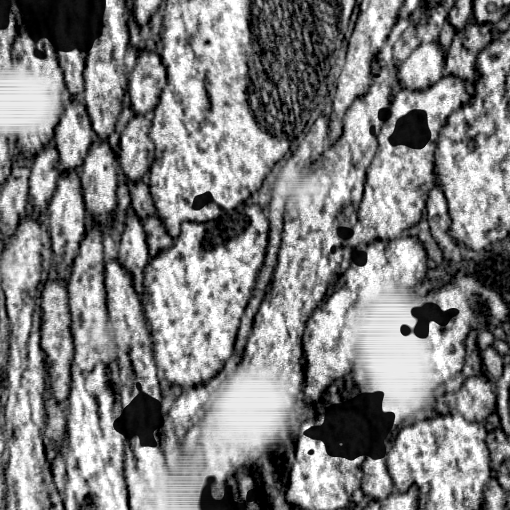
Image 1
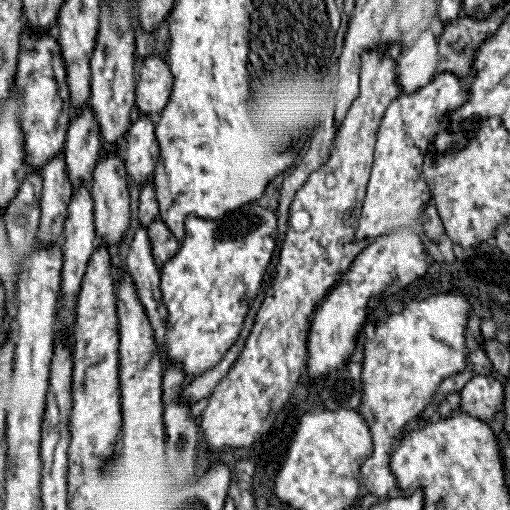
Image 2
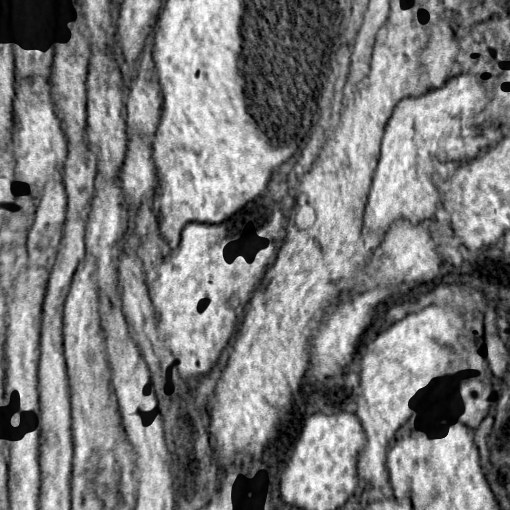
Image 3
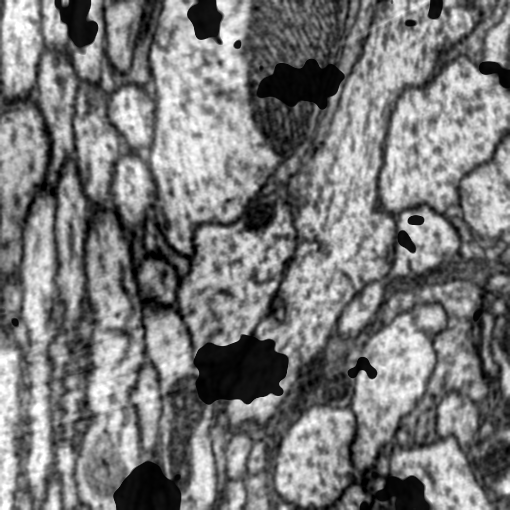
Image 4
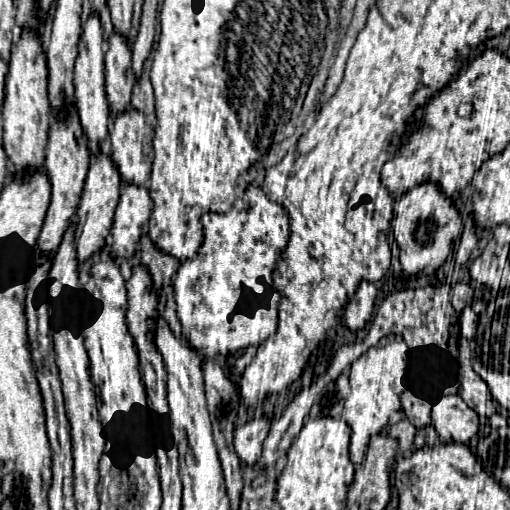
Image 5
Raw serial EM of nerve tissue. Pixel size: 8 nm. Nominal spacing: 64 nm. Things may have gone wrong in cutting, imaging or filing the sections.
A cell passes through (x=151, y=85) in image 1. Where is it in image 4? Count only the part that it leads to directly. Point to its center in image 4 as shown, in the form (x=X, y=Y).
(x=131, y=109)

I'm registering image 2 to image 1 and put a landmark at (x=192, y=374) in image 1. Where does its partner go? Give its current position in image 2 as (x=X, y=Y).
(x=195, y=370)

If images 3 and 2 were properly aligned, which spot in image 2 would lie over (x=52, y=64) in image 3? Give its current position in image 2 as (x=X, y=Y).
(x=58, y=35)

